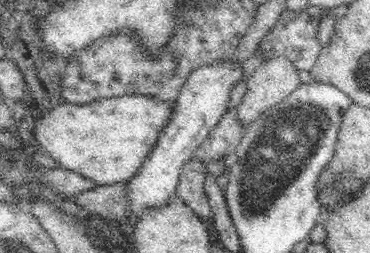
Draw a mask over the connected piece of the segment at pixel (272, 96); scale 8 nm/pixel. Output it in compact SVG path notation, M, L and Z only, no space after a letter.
M282 53L265 58L263 64L246 79L247 94L238 105L239 117L246 126L266 109L279 103L283 96L295 91L301 83L299 69L291 58Z

